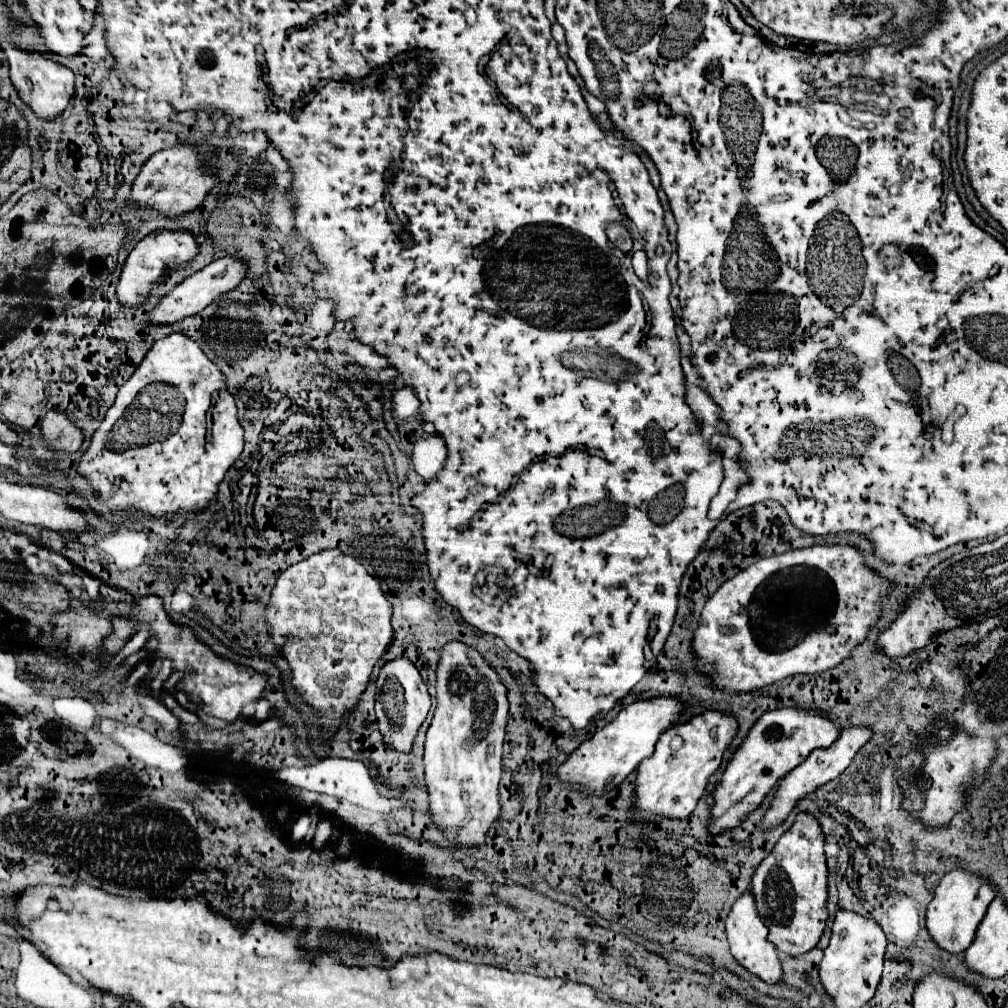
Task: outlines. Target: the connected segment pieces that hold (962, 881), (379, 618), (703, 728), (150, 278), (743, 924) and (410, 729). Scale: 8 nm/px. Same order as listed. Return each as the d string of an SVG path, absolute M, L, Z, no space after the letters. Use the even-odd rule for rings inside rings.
M963 868L947 872L935 890L935 898L927 906L929 934L941 948L949 952L963 952L973 942L975 930L995 896L997 896L997 886L987 876L981 876Z
M321 550L293 566L289 566L279 578L271 592L267 622L271 626L269 634L289 660L293 670L293 686L301 696L323 714L321 724L325 728L323 738L327 740L337 728L345 710L353 710L365 690L373 664L391 644L391 604L381 592L379 582L351 556L341 550Z
M719 710L703 712L685 724L671 726L661 734L653 756L645 758L637 768L637 798L635 804L641 816L651 820L655 816L665 818L685 818L689 816L699 798L705 794L709 778L719 770L723 762L723 752L729 750L731 742L739 732L737 718L721 714ZM677 736L681 738L681 748L677 748Z
M179 228L179 230L157 230L147 234L143 240L135 244L135 248L129 252L125 266L121 270L119 282L117 282L117 300L121 306L127 308L141 308L145 300L149 298L151 288L165 276L165 272L171 266L185 266L199 254L199 242L193 236L191 230Z
M745 890L735 904L731 906L731 912L725 920L725 928L727 928L727 938L729 938L729 946L731 946L731 954L737 958L737 962L747 968L751 974L757 974L759 978L767 980L767 982L779 982L781 980L781 964L779 964L779 956L775 946L767 940L767 926L763 924L763 920L757 914L755 908L755 896L749 890Z
M405 656L389 660L381 668L381 672L375 680L375 688L377 688L375 712L377 712L377 724L379 724L379 730L383 734L383 740L389 746L393 746L395 750L409 752L413 738L415 738L419 726L423 724L429 708L431 708L431 696L427 692L427 686L423 682L417 666ZM405 710L417 710L417 714L401 714Z

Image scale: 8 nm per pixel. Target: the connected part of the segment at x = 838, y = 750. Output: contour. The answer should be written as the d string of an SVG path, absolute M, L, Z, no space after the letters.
M851 726L851 728L845 728L845 730L841 732L841 736L839 736L829 748L825 748L825 750L813 750L813 754L809 754L809 758L807 758L801 766L797 766L795 770L791 770L791 772L781 780L781 786L779 786L779 790L777 790L777 796L775 796L769 812L767 812L765 818L763 818L763 828L773 828L773 826L777 826L779 822L783 822L783 820L787 818L789 810L797 804L799 798L807 796L807 794L813 792L817 786L823 786L825 782L837 778L837 776L853 762L855 754L867 744L867 740L869 740L871 736L873 736L873 728L869 728L869 726Z

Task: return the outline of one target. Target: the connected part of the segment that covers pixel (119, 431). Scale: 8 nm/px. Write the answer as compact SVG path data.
M173 332L161 340L157 340L153 344L153 348L145 354L143 362L137 366L135 374L119 388L119 394L115 398L115 404L107 410L107 416L103 420L103 424L97 428L97 432L93 434L91 438L91 446L89 450L85 452L85 456L81 458L77 470L87 476L91 480L91 486L95 490L95 494L101 496L101 500L107 504L107 508L111 512L117 512L117 510L143 510L151 516L163 516L163 514L171 514L171 512L177 512L177 508L183 508L183 510L201 510L207 506L209 500L215 498L215 492L217 492L217 486L219 482L223 480L225 472L229 470L229 466L233 466L233 462L239 458L243 450L243 426L237 418L237 406L235 406L235 398L233 394L227 390L227 382L225 382L225 376L223 372L207 358L207 354L199 348L199 344L189 338L185 332Z

